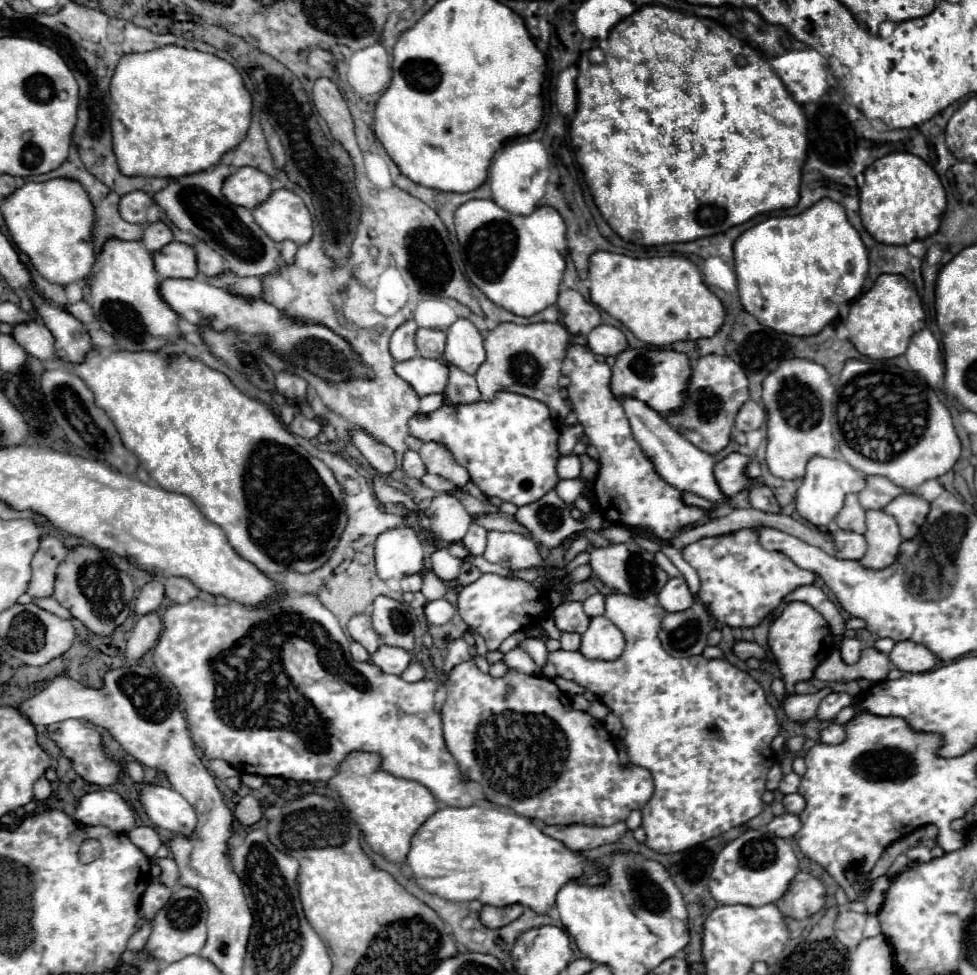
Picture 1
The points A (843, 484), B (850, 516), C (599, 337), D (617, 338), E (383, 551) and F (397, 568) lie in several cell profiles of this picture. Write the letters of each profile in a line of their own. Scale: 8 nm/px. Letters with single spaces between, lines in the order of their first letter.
A
B
C D
E F

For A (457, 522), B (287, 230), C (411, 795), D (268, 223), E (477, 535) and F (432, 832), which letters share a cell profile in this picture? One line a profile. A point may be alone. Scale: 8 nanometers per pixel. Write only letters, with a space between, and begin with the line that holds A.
A
B D
C
E
F

